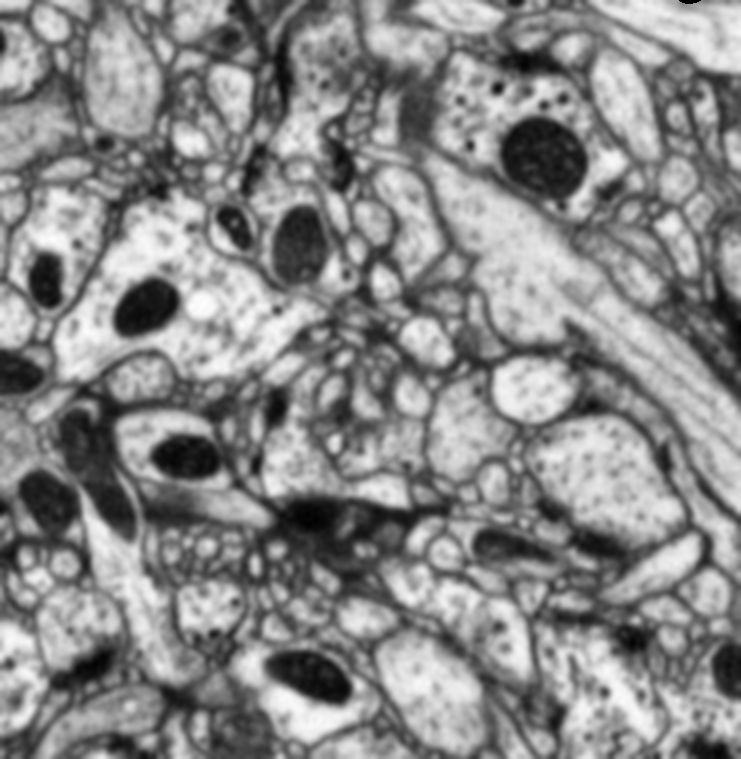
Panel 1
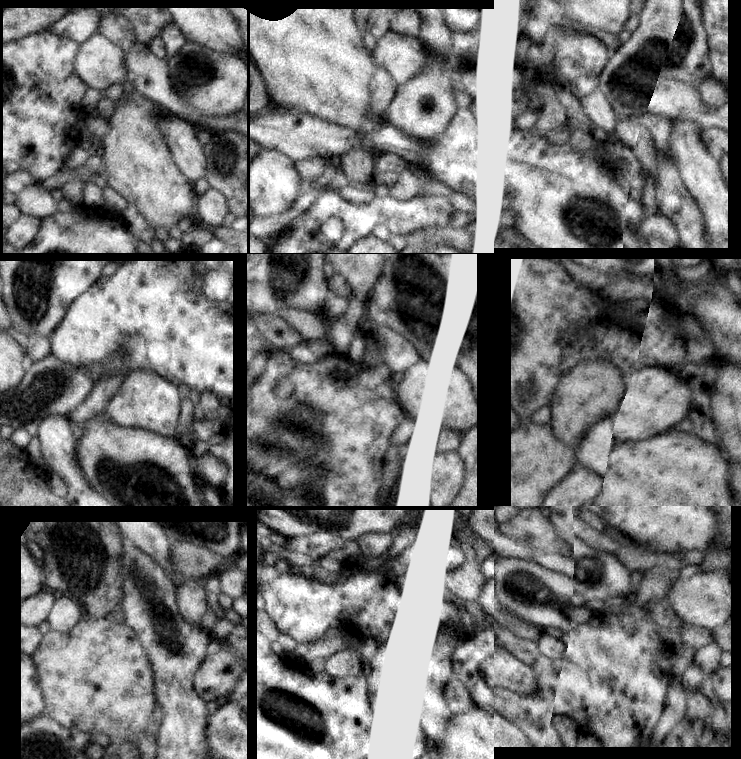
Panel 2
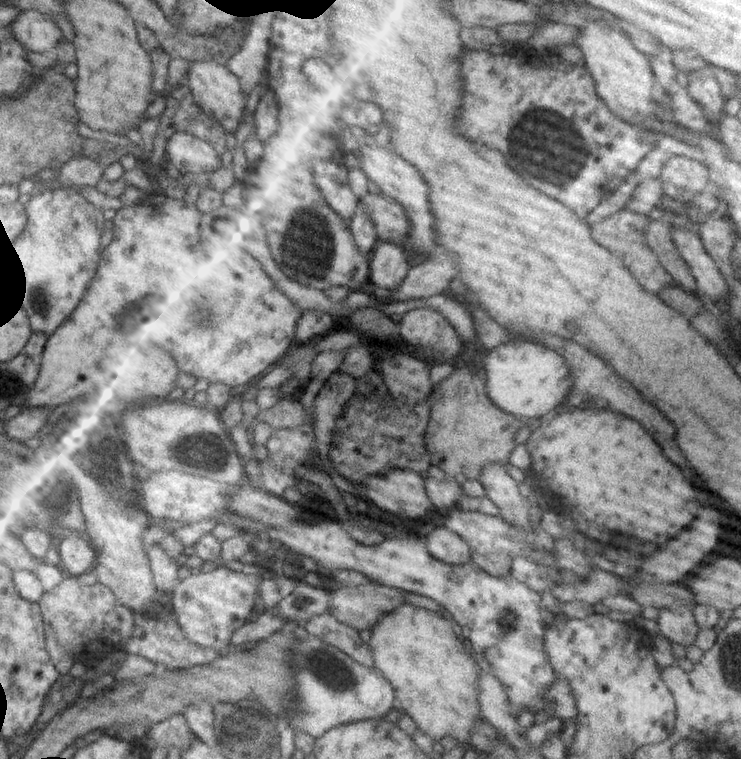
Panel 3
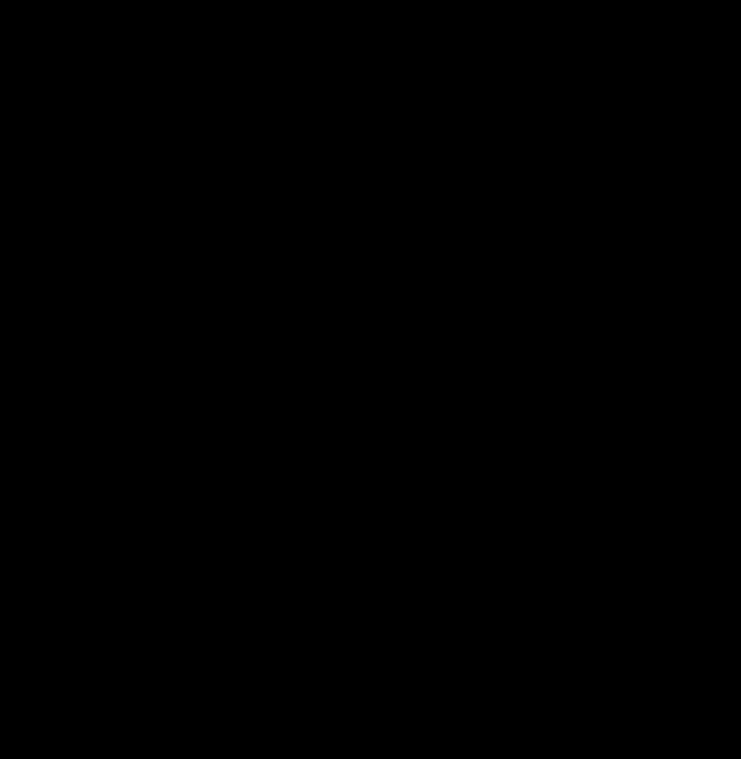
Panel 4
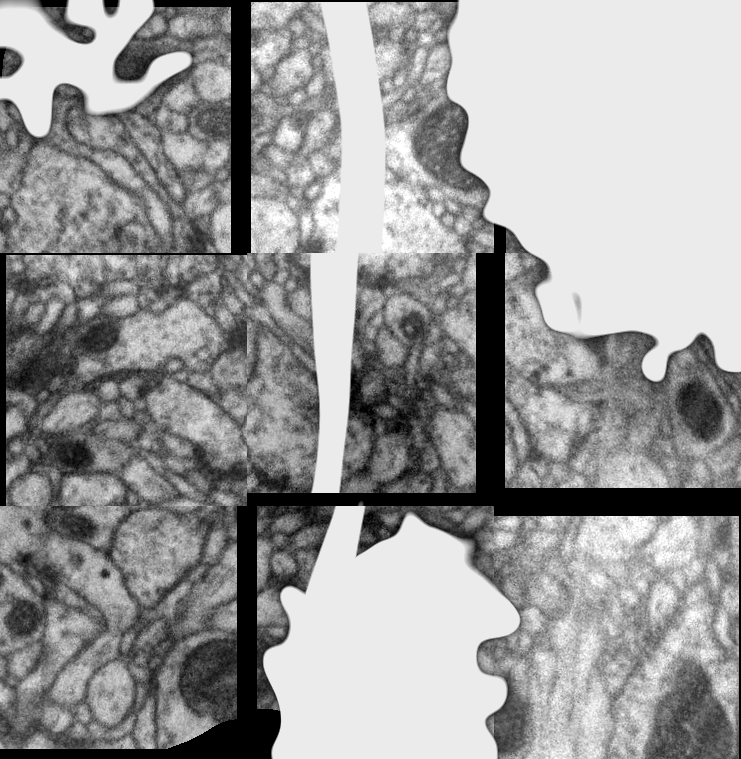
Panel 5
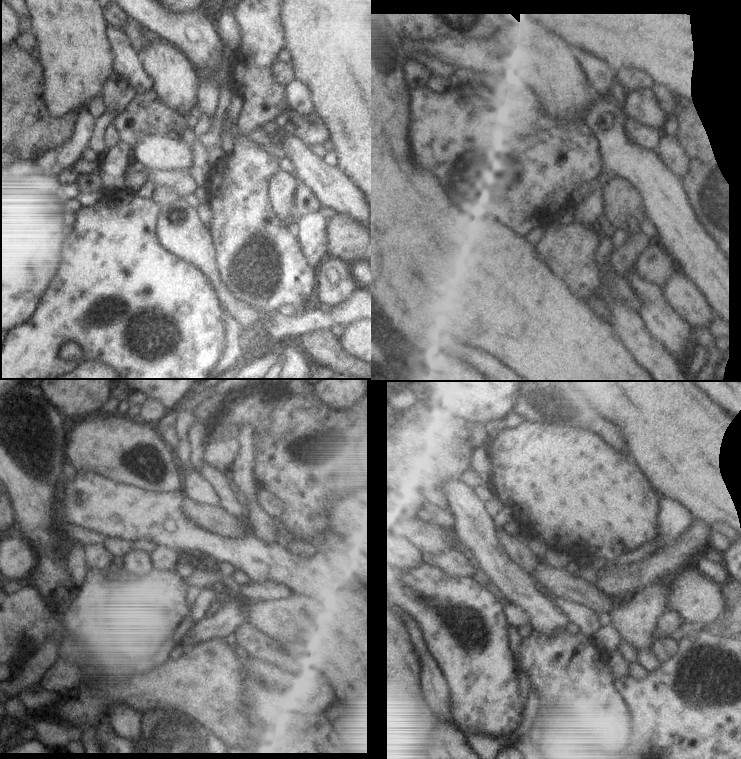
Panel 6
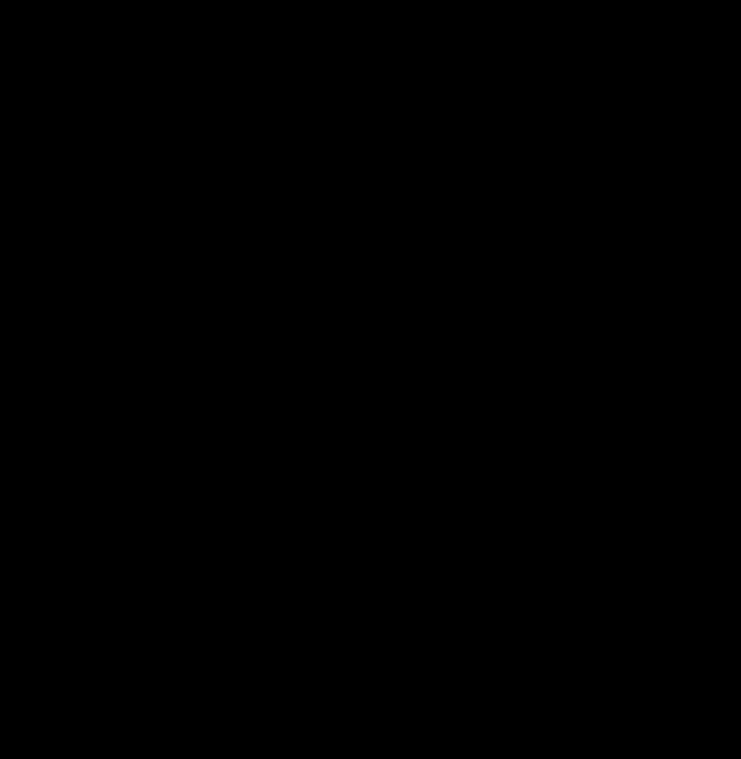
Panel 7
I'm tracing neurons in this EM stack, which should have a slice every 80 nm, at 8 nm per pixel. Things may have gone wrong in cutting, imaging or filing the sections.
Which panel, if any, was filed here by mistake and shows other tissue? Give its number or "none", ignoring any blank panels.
5

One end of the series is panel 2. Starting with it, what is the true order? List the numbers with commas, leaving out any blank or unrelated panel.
2, 1, 3, 6

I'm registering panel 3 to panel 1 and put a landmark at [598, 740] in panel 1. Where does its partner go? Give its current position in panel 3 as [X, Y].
[604, 732]

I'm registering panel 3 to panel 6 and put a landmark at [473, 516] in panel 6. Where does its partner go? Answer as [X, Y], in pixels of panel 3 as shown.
[513, 510]

